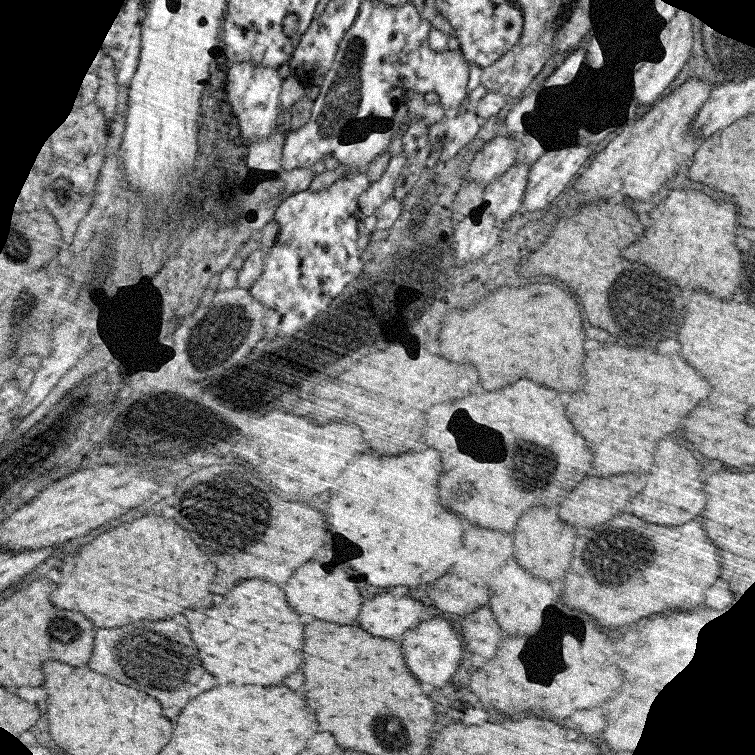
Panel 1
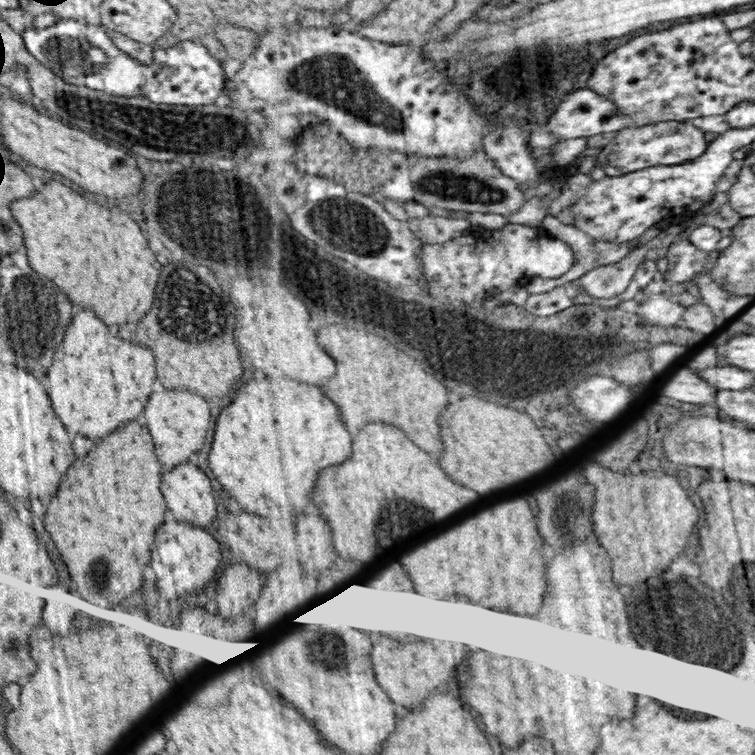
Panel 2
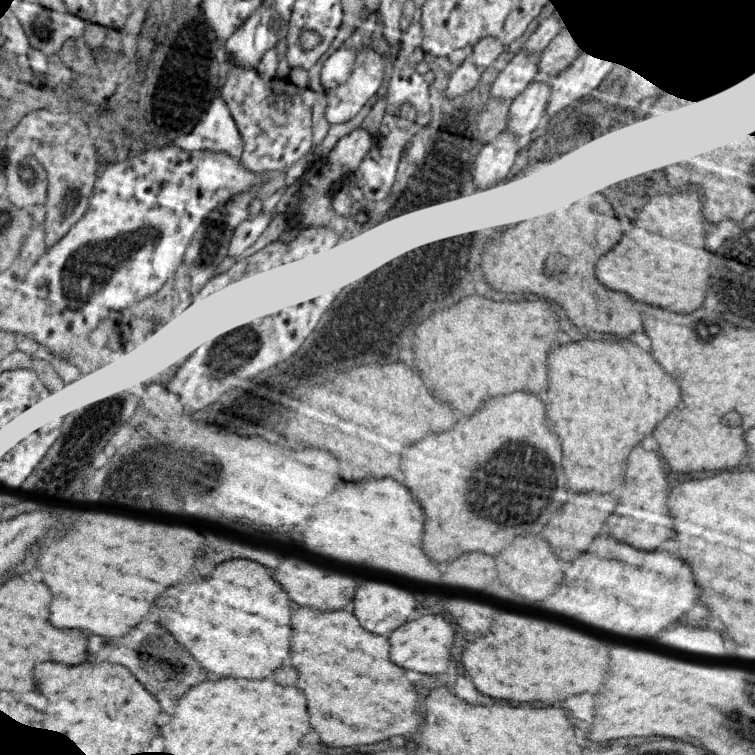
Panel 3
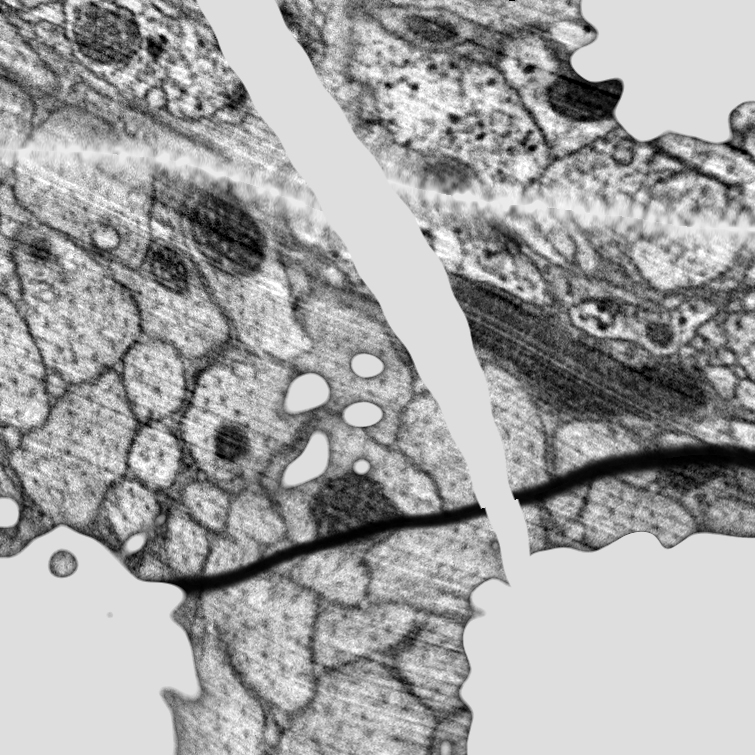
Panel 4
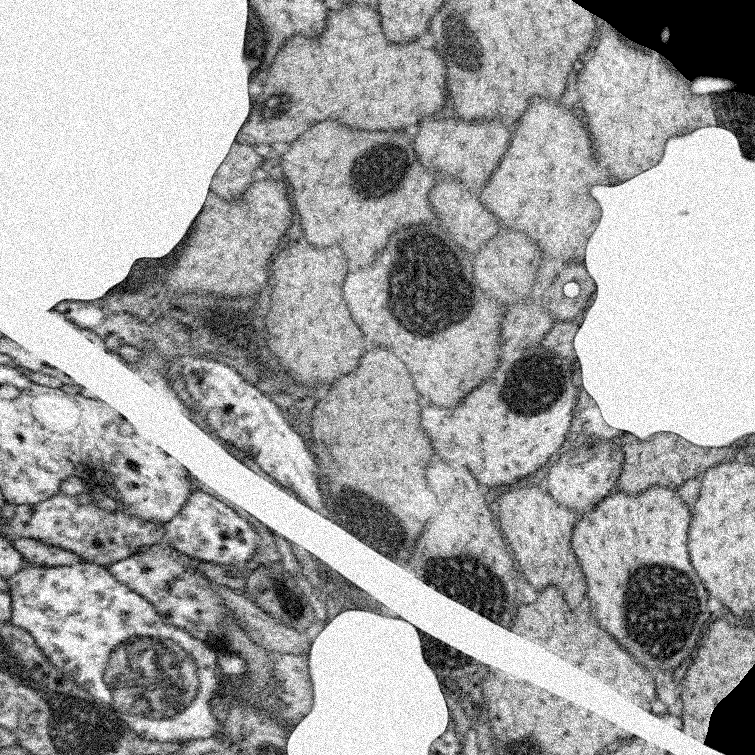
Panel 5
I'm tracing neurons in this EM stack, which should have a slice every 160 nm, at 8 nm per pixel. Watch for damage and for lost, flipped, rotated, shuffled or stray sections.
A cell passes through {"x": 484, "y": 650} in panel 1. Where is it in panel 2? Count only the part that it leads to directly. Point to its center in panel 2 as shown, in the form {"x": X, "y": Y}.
{"x": 239, "y": 587}

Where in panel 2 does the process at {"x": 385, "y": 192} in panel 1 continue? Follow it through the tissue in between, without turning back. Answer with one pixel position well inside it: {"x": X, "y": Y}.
{"x": 604, "y": 282}

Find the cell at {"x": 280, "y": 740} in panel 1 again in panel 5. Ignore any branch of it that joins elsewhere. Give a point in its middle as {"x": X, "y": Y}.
{"x": 742, "y": 551}

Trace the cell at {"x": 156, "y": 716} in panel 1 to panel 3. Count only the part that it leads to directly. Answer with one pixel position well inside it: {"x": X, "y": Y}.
{"x": 102, "y": 717}

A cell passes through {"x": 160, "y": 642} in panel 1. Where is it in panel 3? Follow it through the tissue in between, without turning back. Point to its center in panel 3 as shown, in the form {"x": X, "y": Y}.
{"x": 151, "y": 652}

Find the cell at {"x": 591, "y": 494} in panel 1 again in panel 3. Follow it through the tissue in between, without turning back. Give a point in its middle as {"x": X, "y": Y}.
{"x": 575, "y": 526}

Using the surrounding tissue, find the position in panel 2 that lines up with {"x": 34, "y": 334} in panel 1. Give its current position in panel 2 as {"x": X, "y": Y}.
{"x": 239, "y": 52}

